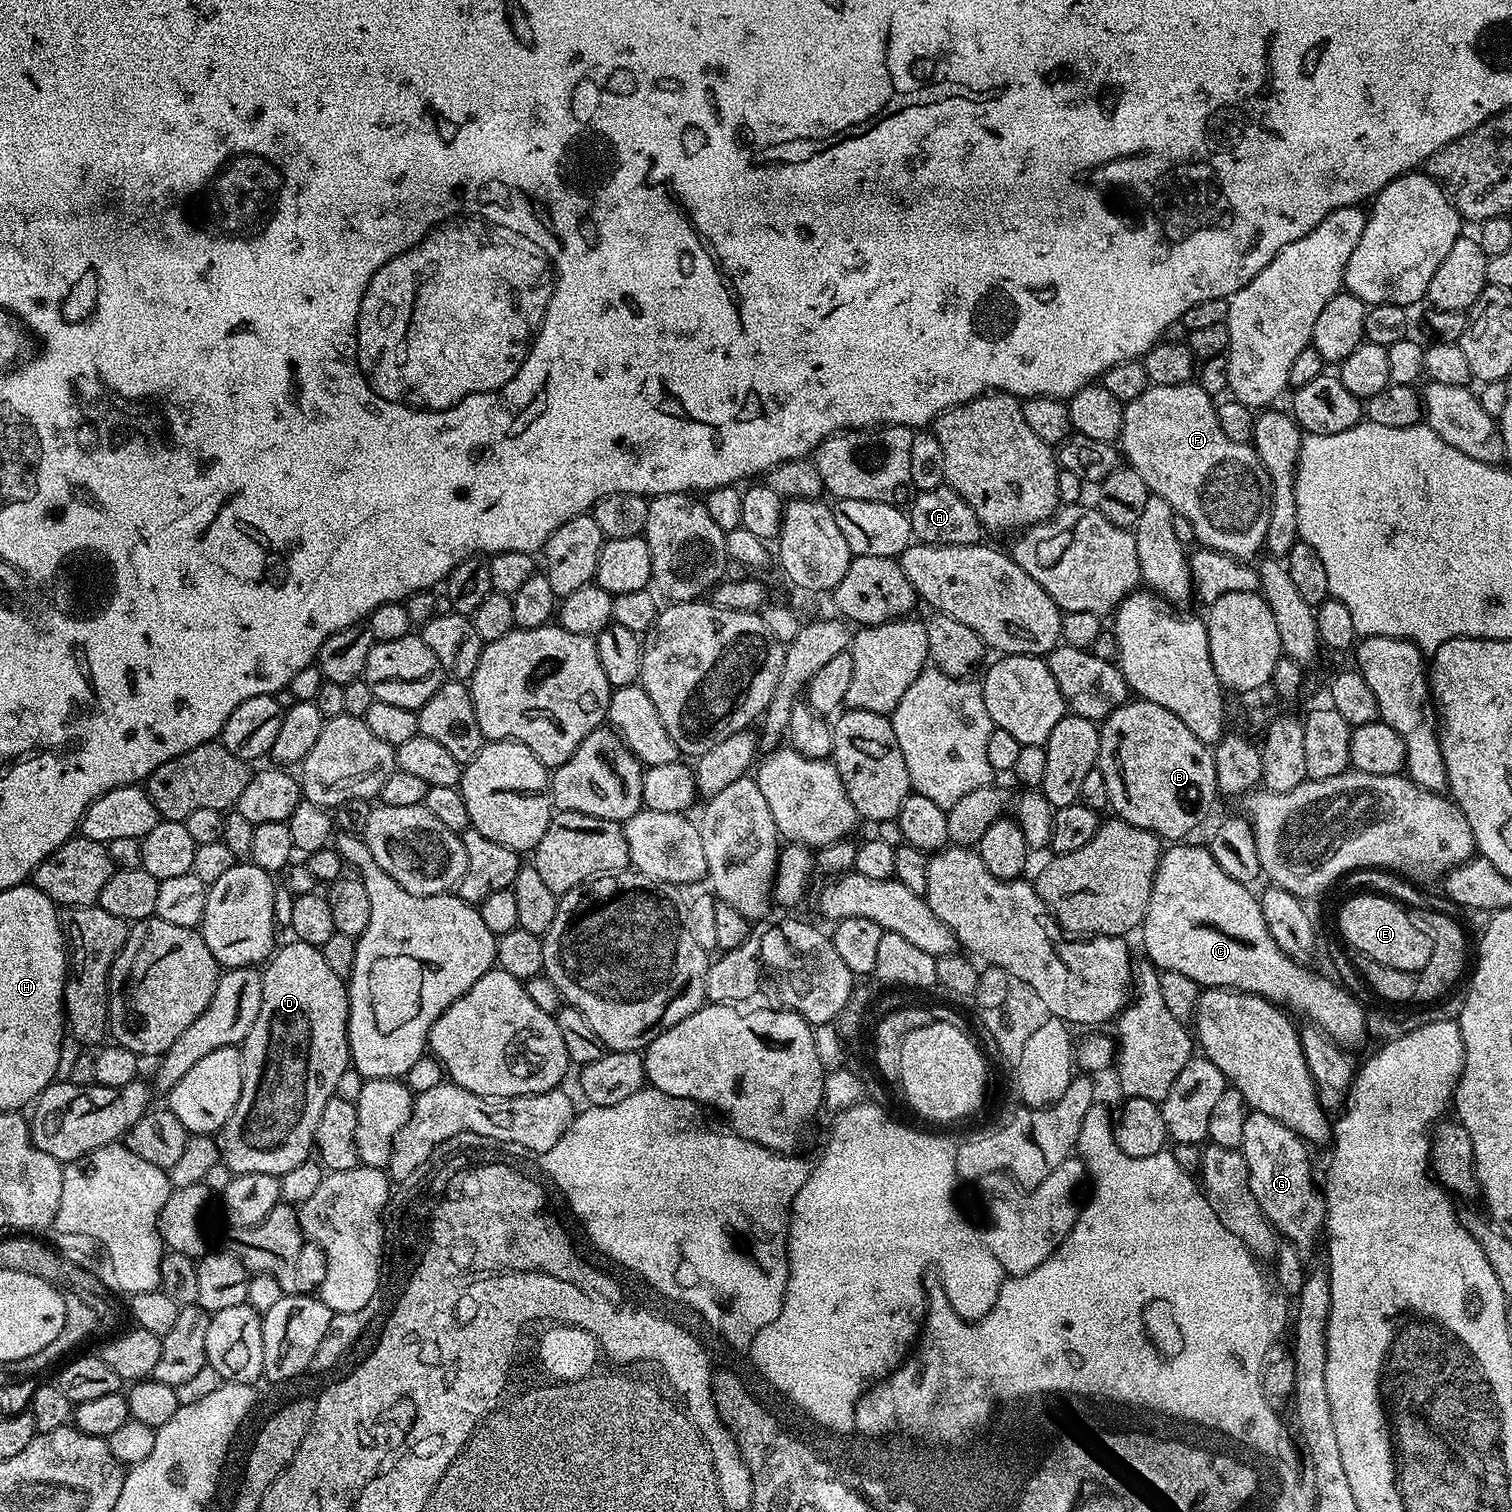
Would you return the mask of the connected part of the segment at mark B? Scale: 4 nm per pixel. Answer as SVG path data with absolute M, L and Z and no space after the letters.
M1139 698L1129 699L1128 703L1118 706L1113 710L1107 718L1099 725L1100 730L1100 759L1098 767L1102 770L1102 778L1106 778L1106 794L1108 795L1108 803L1111 811L1119 819L1130 822L1134 826L1138 826L1142 830L1150 830L1155 836L1170 842L1178 842L1188 836L1204 819L1208 816L1208 811L1212 808L1212 803L1218 799L1218 791L1215 778L1215 758L1213 749L1209 745L1203 744L1198 738L1194 738L1194 734L1190 734L1189 728L1186 727L1179 718L1174 718L1174 714L1170 714L1170 710L1166 710L1166 706L1158 706L1149 700Z

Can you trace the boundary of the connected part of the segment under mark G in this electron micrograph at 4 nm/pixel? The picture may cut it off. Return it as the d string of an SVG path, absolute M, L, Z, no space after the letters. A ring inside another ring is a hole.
M1249 1111L1248 1117L1246 1118L1246 1126L1242 1126L1242 1142L1240 1143L1239 1151L1243 1152L1246 1158L1246 1170L1250 1174L1250 1190L1254 1190L1254 1198L1258 1198L1258 1206L1262 1206L1262 1214L1266 1214L1266 1218L1272 1223L1273 1228L1276 1229L1277 1233L1279 1233L1287 1243L1293 1244L1294 1247L1301 1250L1314 1247L1316 1239L1318 1239L1319 1236L1321 1239L1322 1233L1326 1228L1326 1209L1324 1207L1324 1198L1321 1189L1318 1187L1317 1181L1316 1184L1312 1181L1312 1164L1308 1161L1309 1145L1301 1140L1294 1130L1290 1130L1286 1126L1282 1126L1282 1122L1270 1118L1270 1114Z

